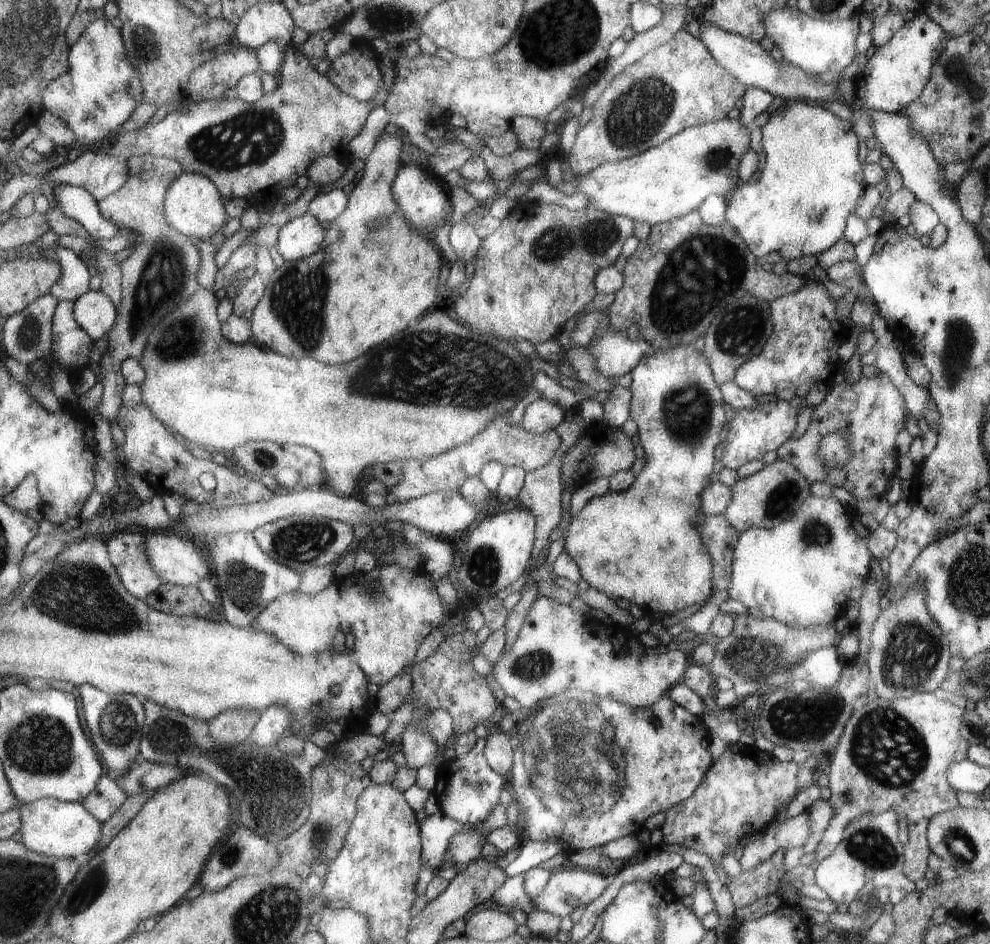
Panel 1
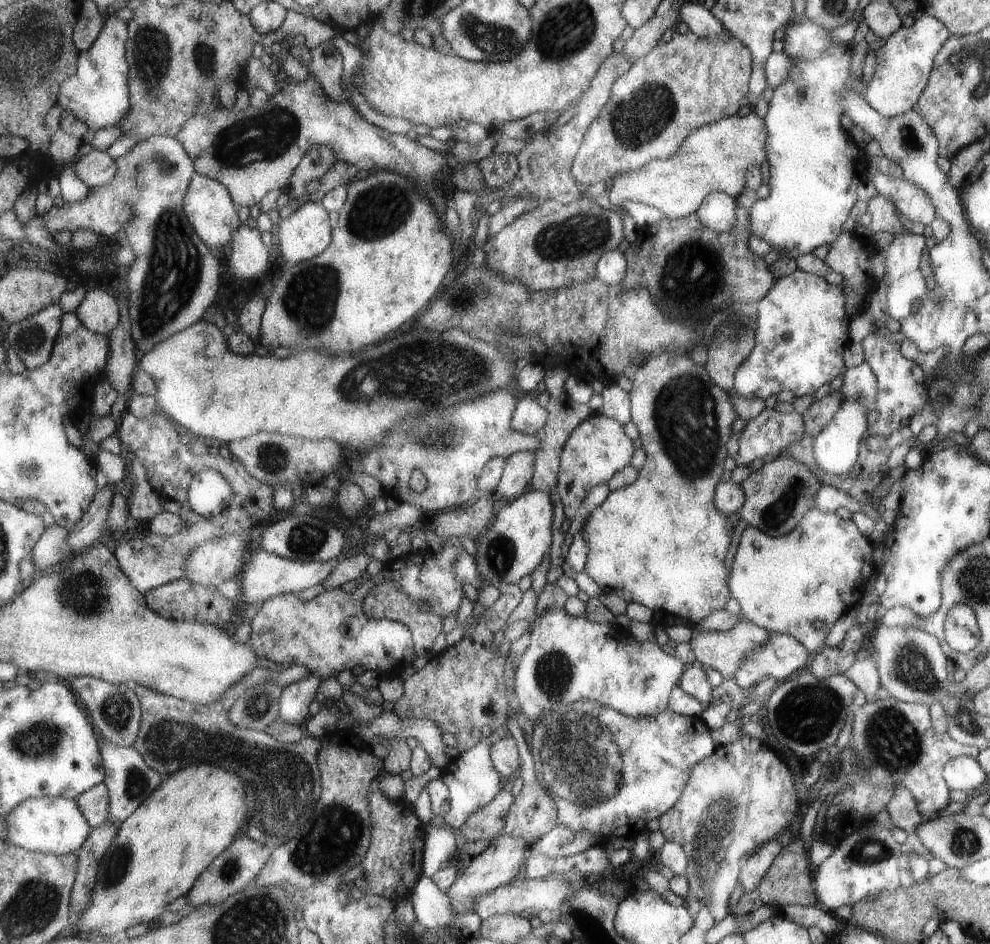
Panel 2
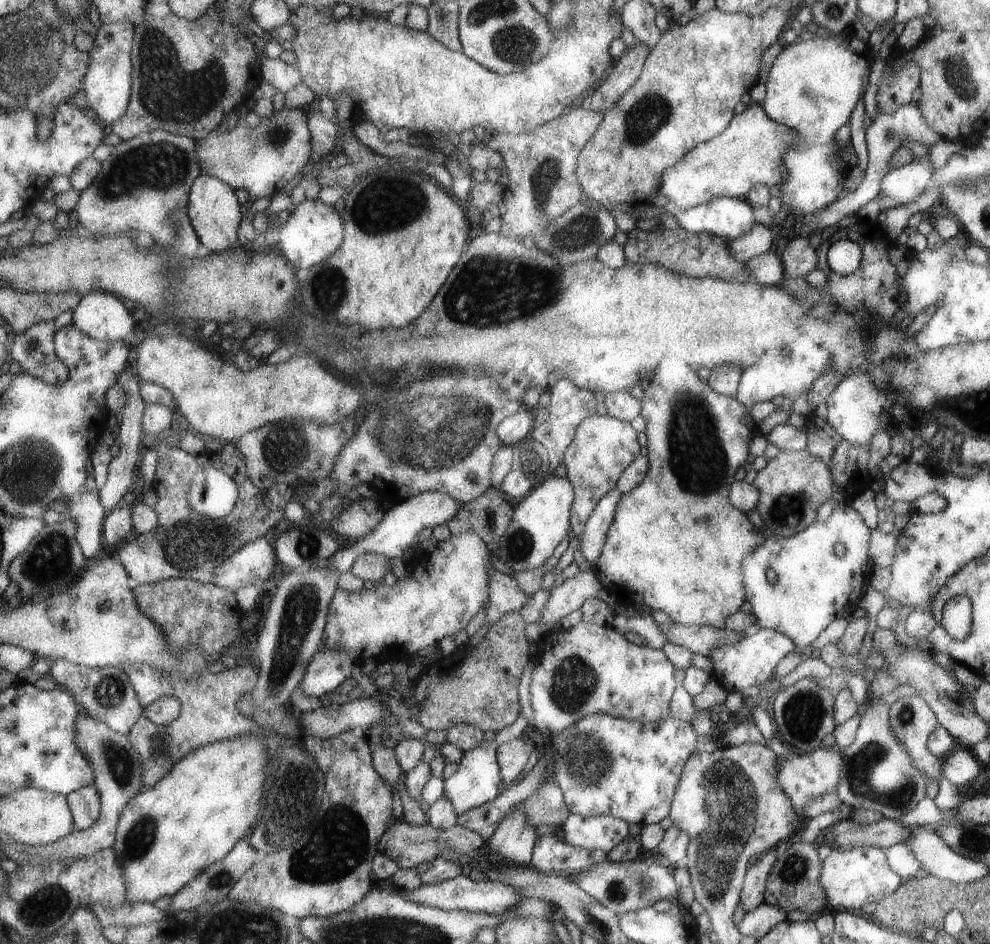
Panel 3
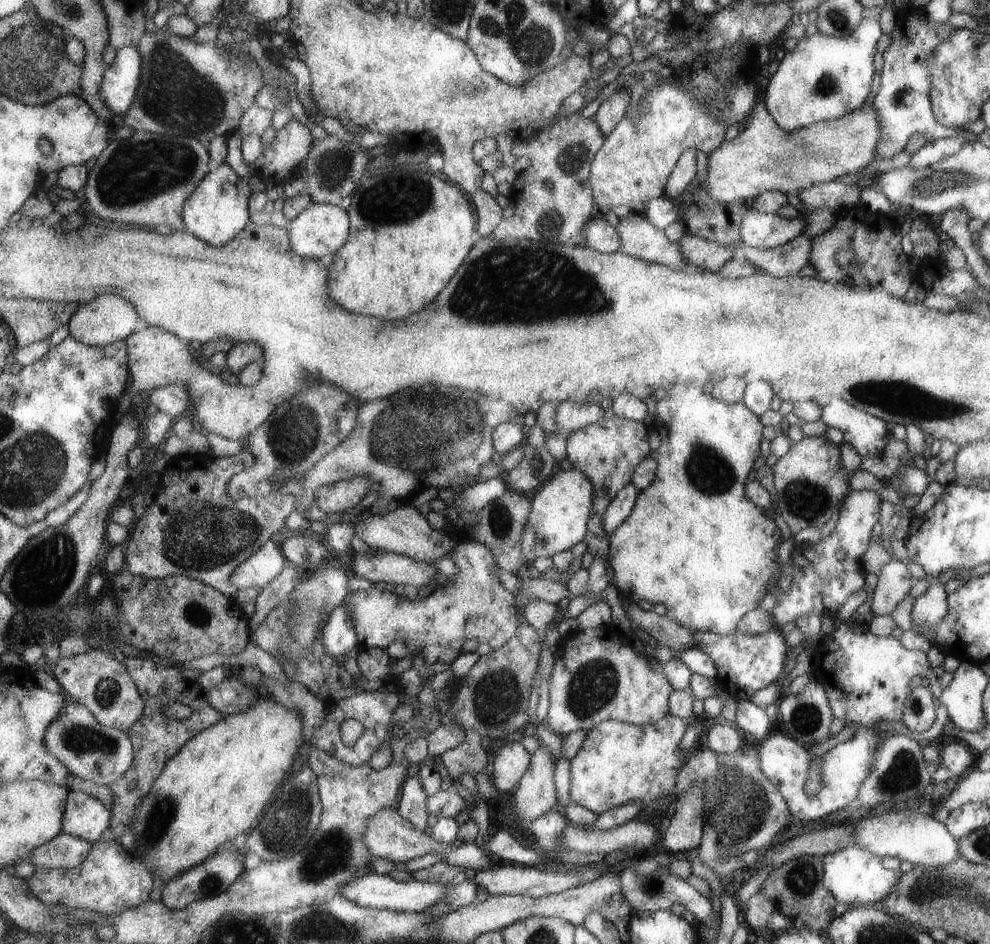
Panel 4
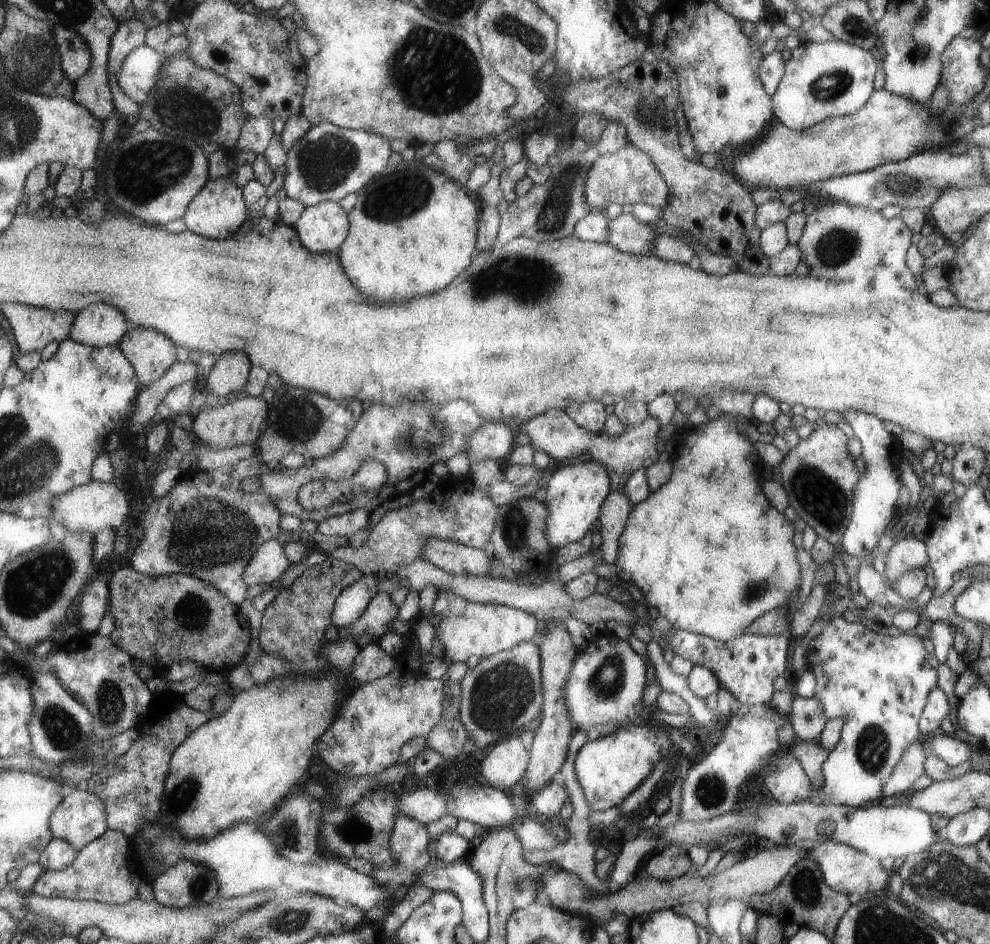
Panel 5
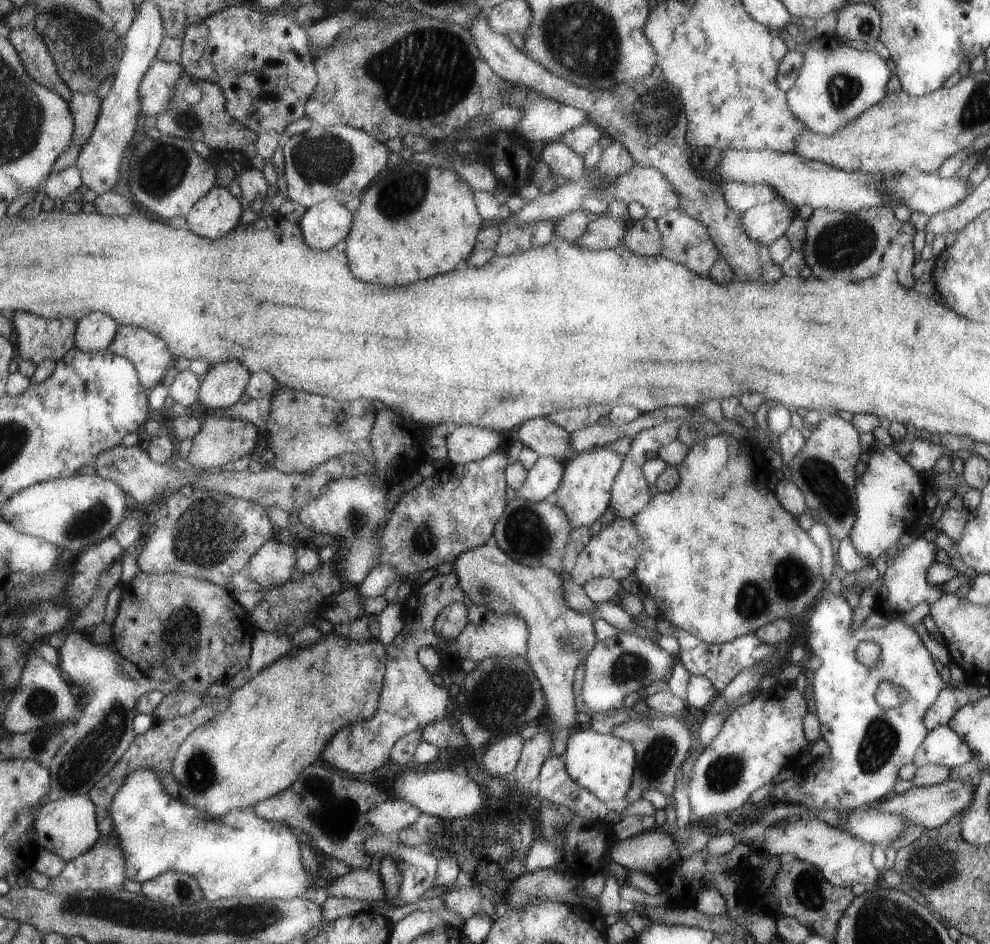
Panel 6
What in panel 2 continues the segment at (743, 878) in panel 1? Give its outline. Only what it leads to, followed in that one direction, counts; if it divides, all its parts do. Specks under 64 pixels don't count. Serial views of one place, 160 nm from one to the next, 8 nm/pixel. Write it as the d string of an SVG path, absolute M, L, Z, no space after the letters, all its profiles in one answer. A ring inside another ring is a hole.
M793 838L784 842L783 850L776 856L772 866L768 868L764 878L756 889L744 892L735 906L735 915L742 915L760 906L770 907L776 905L780 909L789 905L813 905L815 904L814 888L812 885L813 872L810 870L810 864L807 856L807 848L800 839Z

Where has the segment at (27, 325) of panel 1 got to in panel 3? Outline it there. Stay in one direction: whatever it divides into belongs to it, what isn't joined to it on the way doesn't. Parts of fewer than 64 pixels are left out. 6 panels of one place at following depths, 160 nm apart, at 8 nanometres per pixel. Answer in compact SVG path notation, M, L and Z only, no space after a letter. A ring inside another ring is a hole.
M47 321L16 335L10 345L11 360L17 362L23 371L49 384L64 383L69 369L56 353L54 338L57 331L55 321Z

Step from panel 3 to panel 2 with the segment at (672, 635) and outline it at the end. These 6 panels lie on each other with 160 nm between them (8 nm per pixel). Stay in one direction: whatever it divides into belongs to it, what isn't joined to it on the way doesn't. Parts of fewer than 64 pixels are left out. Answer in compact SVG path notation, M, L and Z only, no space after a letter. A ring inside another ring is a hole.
M739 617L737 624L729 630L697 631L689 644L696 652L697 663L720 670L723 679L732 679L739 664L768 634L756 624Z

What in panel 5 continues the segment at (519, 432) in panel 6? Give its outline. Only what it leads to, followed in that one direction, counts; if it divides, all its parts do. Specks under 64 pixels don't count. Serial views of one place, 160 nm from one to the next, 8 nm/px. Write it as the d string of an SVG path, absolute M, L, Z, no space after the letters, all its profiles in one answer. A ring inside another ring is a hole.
M561 409L545 411L522 424L520 428L528 435L530 444L535 449L544 450L550 457L557 460L569 460L569 458L581 456L586 452L590 459L606 464L610 470L613 491L623 487L636 470L653 466L665 457L664 451L657 450L657 441L662 424L659 419L651 416L643 424L625 427L618 438L611 438L604 430L597 433L587 432L587 430L579 428L577 422Z

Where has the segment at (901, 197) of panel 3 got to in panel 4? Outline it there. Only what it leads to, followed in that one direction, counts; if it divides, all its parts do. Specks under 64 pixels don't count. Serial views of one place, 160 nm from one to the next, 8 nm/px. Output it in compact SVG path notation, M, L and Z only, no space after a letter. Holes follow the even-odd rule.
M961 129L961 136L947 137L925 143L919 150L916 150L908 163L914 169L920 169L931 163L937 162L940 158L952 155L957 152L966 142L967 137L972 136L971 131Z

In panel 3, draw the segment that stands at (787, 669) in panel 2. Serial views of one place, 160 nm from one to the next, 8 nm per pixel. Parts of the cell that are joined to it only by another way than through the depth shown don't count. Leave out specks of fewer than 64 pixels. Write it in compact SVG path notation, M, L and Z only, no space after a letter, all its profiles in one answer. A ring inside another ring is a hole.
M757 627L753 634L741 637L739 641L730 645L721 645L713 649L710 654L713 661L713 676L728 693L734 693L747 686L763 686L769 680L773 666L777 664L789 651L793 644L784 634L773 629Z

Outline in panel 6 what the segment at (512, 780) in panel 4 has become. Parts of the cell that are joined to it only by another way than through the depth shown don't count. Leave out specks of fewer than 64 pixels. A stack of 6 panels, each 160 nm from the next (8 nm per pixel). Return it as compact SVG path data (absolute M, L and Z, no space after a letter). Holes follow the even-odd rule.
M519 733L492 742L479 754L481 766L493 776L507 778L520 763L525 743Z

